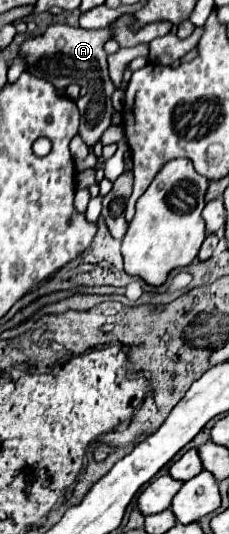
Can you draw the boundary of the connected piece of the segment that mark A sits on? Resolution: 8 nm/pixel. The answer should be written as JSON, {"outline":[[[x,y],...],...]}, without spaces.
{"outline":[[[52,24],[48,30],[36,38],[28,38],[22,42],[18,56],[26,60],[26,68],[34,72],[34,76],[44,78],[56,86],[56,72],[70,72],[70,82],[88,82],[88,92],[76,104],[80,108],[80,138],[94,146],[104,130],[110,126],[112,116],[112,92],[114,84],[110,84],[110,76],[106,72],[106,52],[104,44],[112,38],[110,28],[102,30],[84,30],[72,28],[66,24]]]}

